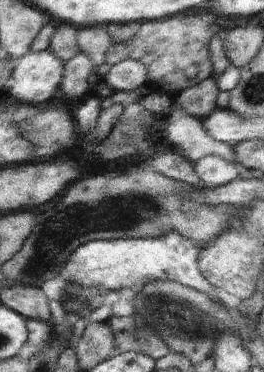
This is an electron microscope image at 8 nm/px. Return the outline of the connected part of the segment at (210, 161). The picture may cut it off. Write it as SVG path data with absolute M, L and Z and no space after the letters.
M204 156L191 163L196 175L205 186L218 187L229 184L238 177L238 166L220 156Z

